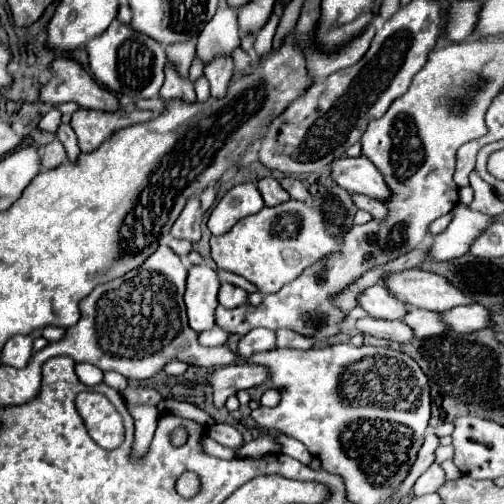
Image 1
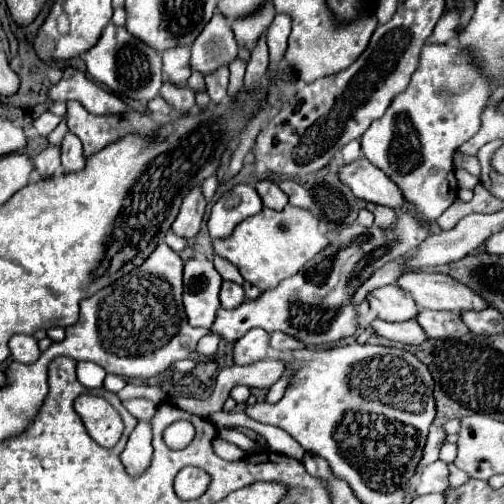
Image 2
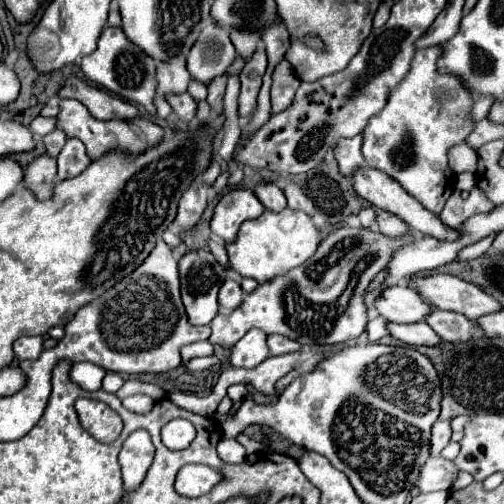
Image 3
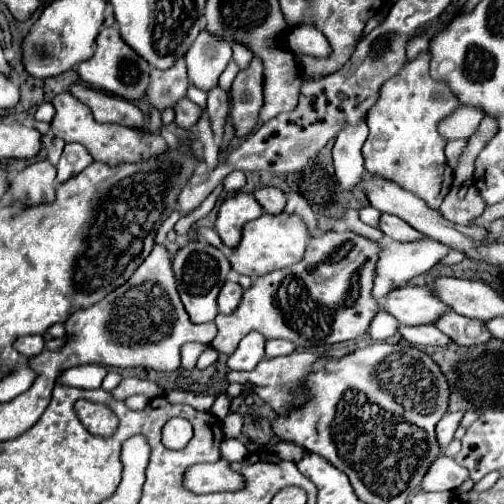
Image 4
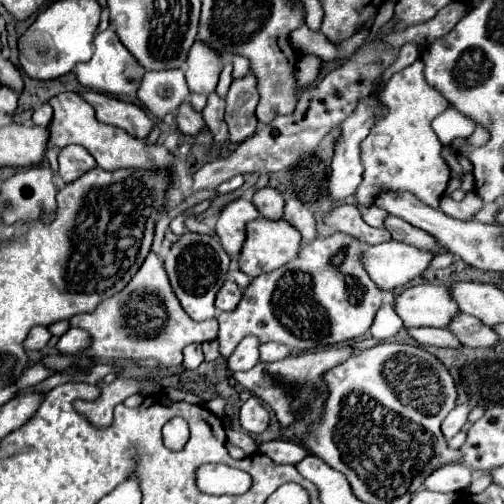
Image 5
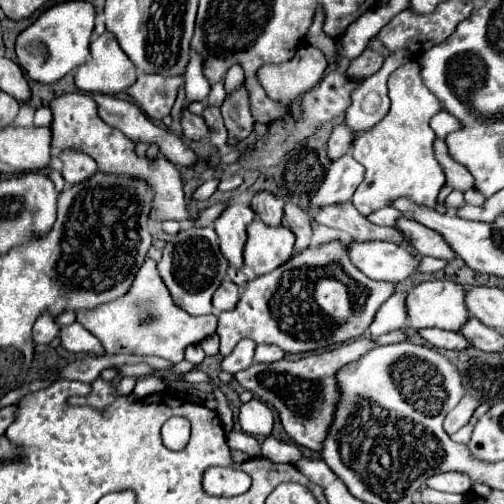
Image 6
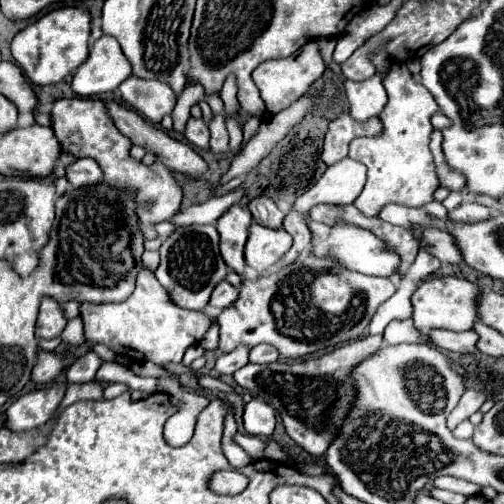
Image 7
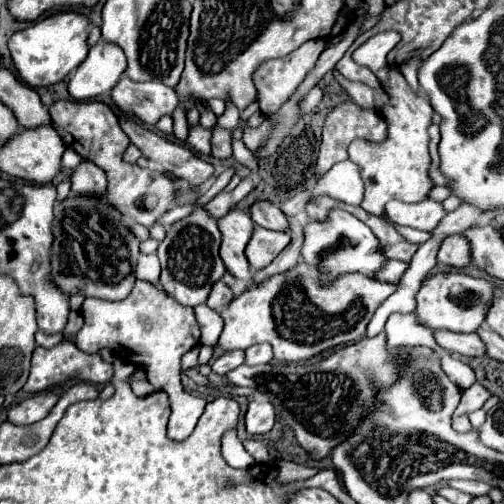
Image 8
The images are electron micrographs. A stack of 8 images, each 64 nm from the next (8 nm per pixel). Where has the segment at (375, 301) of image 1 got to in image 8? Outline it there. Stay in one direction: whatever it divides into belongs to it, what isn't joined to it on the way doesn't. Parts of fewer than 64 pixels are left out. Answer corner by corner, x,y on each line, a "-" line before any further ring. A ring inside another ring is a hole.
436,274
428,278
422,288
416,294
416,318
422,326
428,326
432,330
444,328
452,332
476,332
476,328
482,324
486,308
490,300
494,298
496,290
488,280
472,278
466,274

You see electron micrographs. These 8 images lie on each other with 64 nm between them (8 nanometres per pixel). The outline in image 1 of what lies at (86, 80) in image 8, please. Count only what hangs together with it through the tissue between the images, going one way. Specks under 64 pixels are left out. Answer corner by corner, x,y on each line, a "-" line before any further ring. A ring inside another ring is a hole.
114,20
104,34
92,38
86,44
86,50
90,56
90,72
94,74
96,82
108,90
126,94
130,98
154,98
162,88
166,50
164,44
150,38
148,34
136,32
128,24

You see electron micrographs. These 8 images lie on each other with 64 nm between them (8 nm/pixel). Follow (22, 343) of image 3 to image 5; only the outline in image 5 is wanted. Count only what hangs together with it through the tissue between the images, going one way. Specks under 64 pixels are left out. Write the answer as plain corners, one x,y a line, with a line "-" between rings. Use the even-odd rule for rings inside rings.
36,326
36,328
32,328
32,332
28,334
28,338
24,340
24,350
26,352
30,352
30,350
42,350
46,344
48,344
48,340
50,340
50,332
48,332
48,328
44,328
44,326

